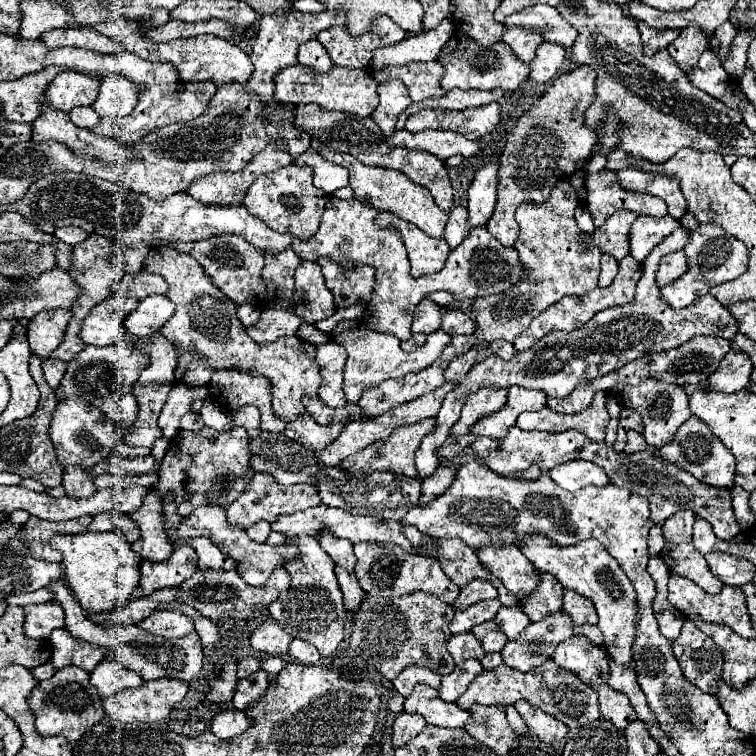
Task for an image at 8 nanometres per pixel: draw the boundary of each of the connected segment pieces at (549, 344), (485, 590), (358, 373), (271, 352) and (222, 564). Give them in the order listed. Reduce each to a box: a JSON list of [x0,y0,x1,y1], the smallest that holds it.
[[416,227,738,479],[452,579,498,611],[332,319,452,403],[142,243,320,423],[170,537,234,571]]

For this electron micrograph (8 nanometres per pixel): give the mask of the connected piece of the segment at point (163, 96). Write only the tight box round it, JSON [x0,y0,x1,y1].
[92,81,216,145]

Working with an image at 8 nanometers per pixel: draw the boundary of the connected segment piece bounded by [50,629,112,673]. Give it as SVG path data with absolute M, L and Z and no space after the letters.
M54 629L52 635L50 635L50 641L52 641L52 665L56 669L62 669L62 667L68 667L68 665L76 665L76 667L82 667L84 671L92 673L94 667L112 655L112 651L106 647L96 647L88 641L82 641L82 639L76 639L72 637L66 629Z

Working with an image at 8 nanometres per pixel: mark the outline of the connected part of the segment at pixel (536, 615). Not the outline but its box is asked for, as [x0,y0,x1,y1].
[520,573,562,621]

